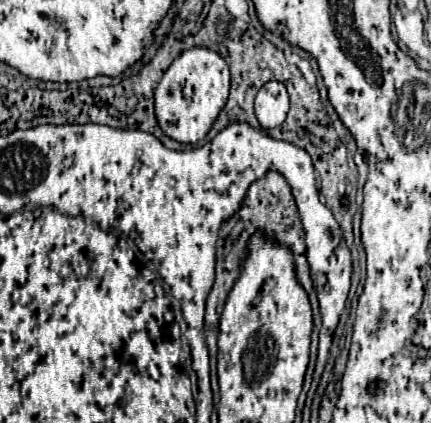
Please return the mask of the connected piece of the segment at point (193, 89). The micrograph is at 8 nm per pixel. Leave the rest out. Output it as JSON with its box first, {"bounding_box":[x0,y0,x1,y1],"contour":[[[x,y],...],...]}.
{"bounding_box":[154,48,228,144],"contour":[[[190,48],[182,52],[164,72],[160,84],[154,90],[154,108],[162,132],[182,144],[200,142],[218,118],[218,112],[224,108],[228,90],[228,64],[220,58],[218,52],[208,48]]]}

